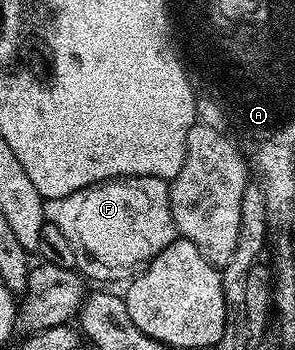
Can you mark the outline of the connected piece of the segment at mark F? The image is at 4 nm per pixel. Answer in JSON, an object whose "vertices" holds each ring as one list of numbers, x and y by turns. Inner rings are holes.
{"vertices":[[162,177,98,181,96,185,73,191,73,195,46,198,43,219,65,234,66,241,73,246,75,269,88,282,130,282,177,239,171,210,171,186]]}

